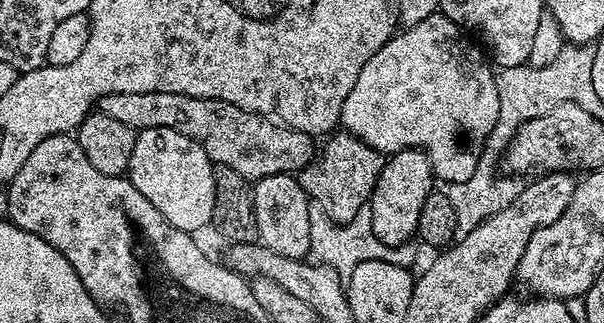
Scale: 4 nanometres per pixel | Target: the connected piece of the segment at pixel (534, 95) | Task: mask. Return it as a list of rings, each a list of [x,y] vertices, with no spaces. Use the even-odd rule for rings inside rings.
[[[517,65],[507,69],[498,69],[494,74],[496,91],[500,95],[500,115],[496,127],[492,131],[489,142],[478,161],[472,179],[451,184],[448,194],[456,211],[455,238],[468,235],[484,219],[488,219],[496,211],[508,207],[512,199],[522,190],[523,182],[514,175],[503,175],[500,172],[500,162],[503,160],[514,132],[528,119],[540,119],[545,114],[542,111],[542,73],[530,73],[533,65]]]

